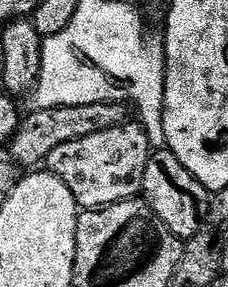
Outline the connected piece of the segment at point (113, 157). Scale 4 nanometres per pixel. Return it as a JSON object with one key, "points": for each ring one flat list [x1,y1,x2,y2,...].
{"points":[[127,120,116,128,96,132,96,136,60,144,60,148,50,154,48,170,68,187,82,210,99,210,101,206,126,202,142,194,144,172,151,153,150,135,146,129,137,121]]}

